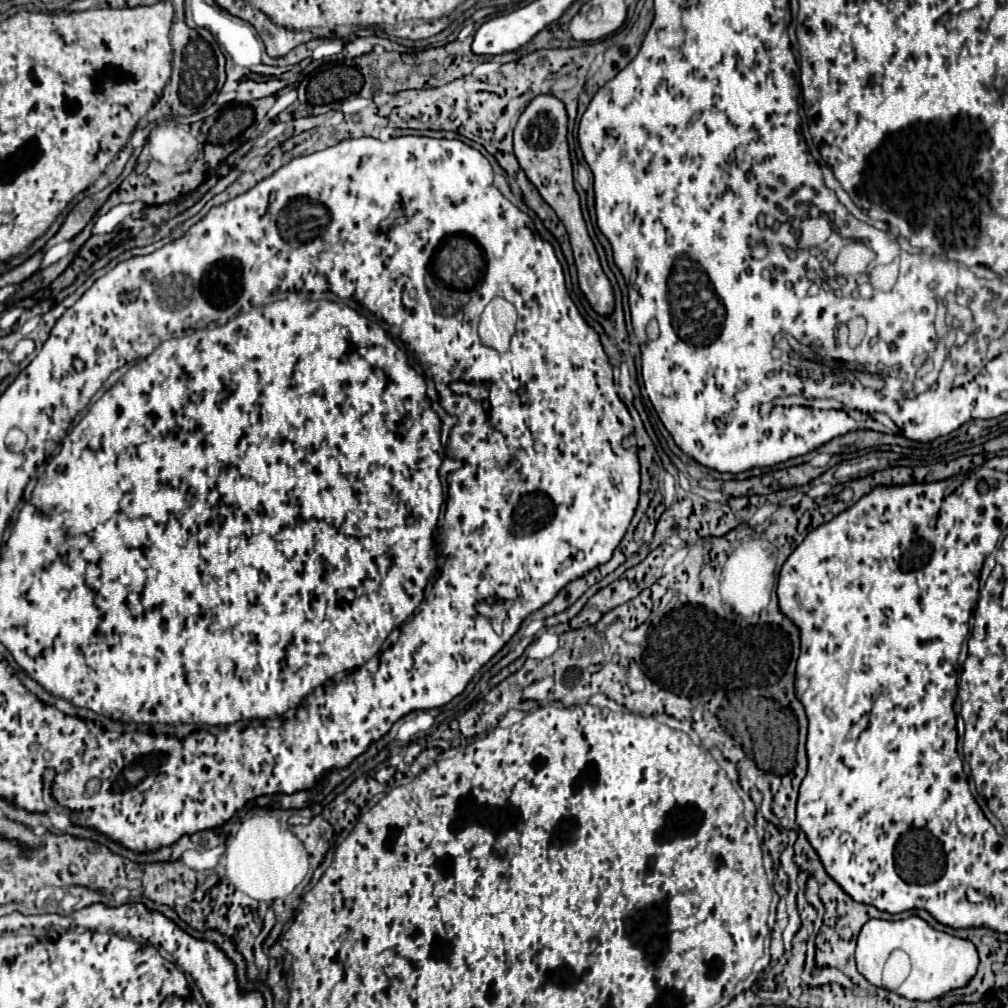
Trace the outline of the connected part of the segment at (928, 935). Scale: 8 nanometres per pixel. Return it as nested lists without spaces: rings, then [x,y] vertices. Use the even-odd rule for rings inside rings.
[[[909,916],[903,920],[869,920],[859,932],[857,938],[857,952],[855,962],[857,970],[875,986],[881,986],[881,972],[883,964],[889,958],[889,954],[901,948],[911,958],[911,974],[907,980],[897,988],[897,994],[913,1000],[913,1002],[929,1002],[935,998],[945,996],[947,992],[955,988],[963,988],[971,982],[971,978],[977,972],[979,956],[977,948],[969,940],[955,938],[947,932],[939,932],[931,928],[923,918]]]

